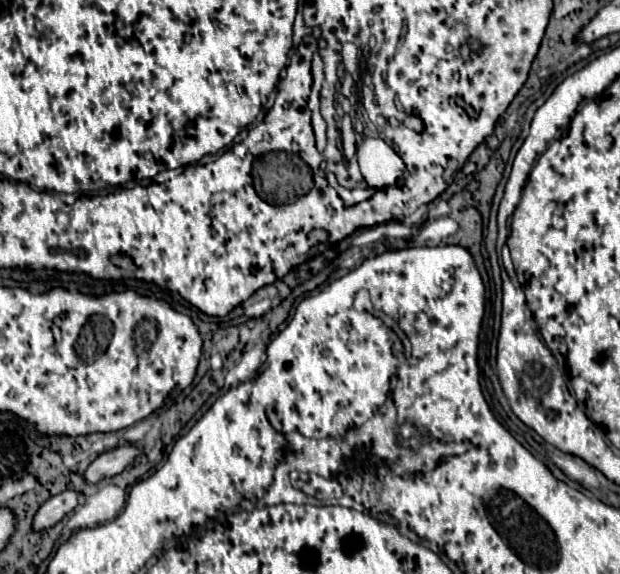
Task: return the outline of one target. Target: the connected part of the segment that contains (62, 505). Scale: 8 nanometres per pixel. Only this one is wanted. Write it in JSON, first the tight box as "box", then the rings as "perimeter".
{"box":[31,490,79,532],"perimeter":[[[67,490],[67,492],[61,492],[61,494],[51,496],[35,512],[31,530],[33,532],[41,532],[45,528],[55,526],[59,520],[63,520],[63,516],[67,516],[77,506],[77,498],[79,498],[79,494],[73,492],[73,490]]]}

